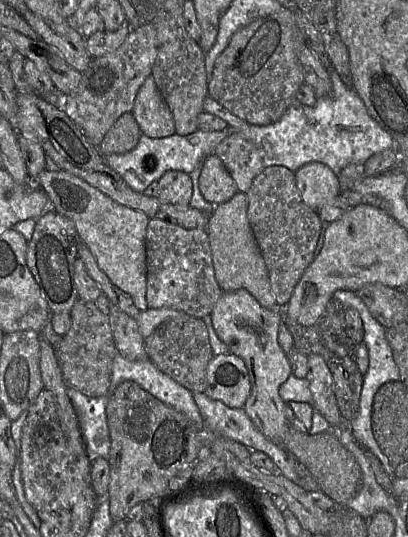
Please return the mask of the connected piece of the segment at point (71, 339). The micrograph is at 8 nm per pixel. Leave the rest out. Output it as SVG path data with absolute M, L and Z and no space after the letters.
M78 299L70 311L71 327L54 347L54 352L67 388L74 388L89 397L108 393L112 363L117 355L109 314L101 312L95 302Z

